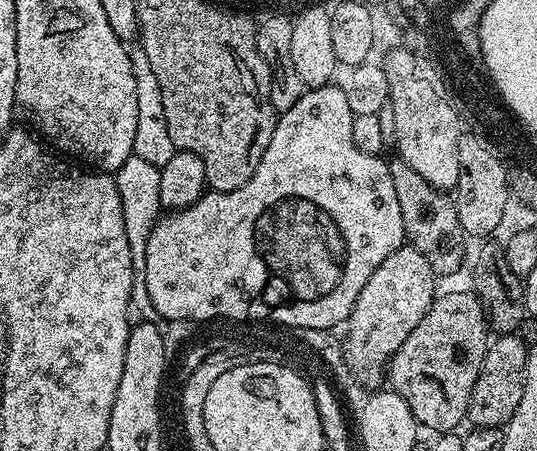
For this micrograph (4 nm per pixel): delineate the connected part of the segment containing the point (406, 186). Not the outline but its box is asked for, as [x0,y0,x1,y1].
[387,158,466,274]

